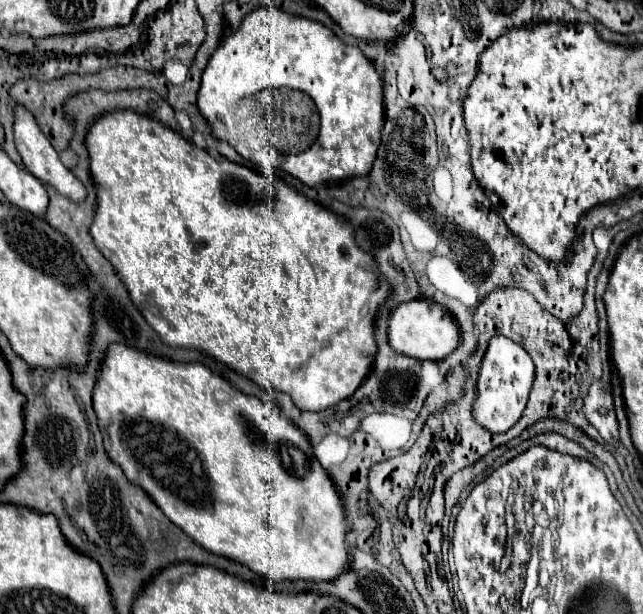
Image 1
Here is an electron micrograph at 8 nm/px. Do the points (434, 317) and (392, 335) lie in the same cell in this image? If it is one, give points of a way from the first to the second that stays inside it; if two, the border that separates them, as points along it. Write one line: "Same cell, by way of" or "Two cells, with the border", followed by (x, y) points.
Same cell, by way of (398, 329)

